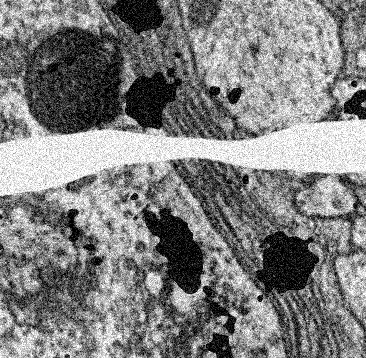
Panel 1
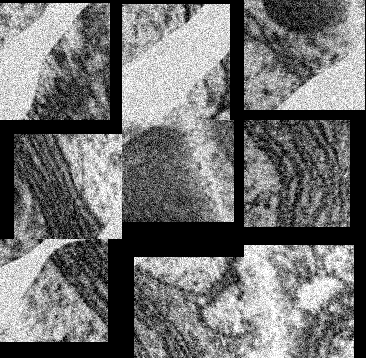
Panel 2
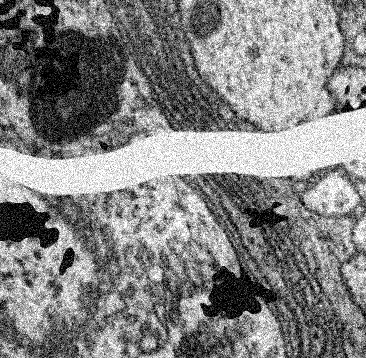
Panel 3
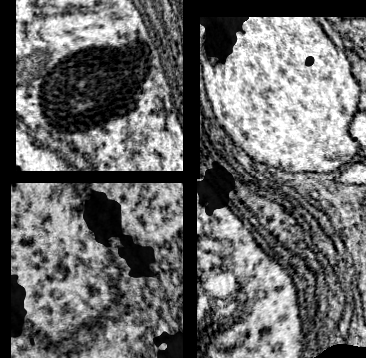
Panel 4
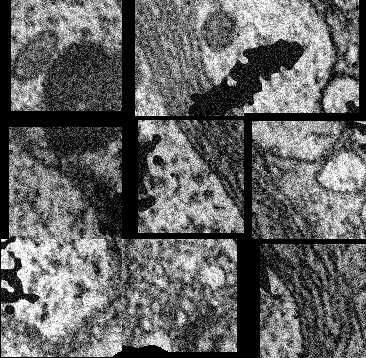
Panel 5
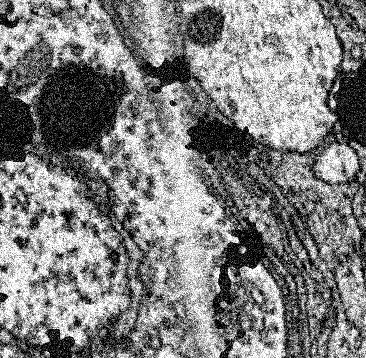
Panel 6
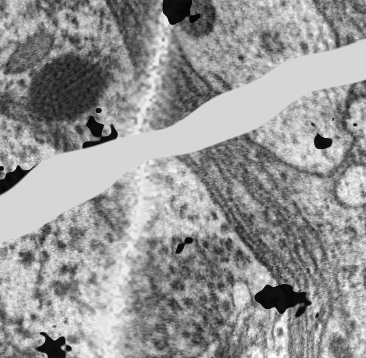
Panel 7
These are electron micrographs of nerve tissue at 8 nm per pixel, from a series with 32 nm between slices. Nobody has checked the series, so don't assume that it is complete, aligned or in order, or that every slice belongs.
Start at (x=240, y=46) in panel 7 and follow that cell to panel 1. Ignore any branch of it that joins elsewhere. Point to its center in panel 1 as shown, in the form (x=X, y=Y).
(x=270, y=43)

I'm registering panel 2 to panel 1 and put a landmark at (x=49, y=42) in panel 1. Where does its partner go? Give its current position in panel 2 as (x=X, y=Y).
(x=133, y=142)

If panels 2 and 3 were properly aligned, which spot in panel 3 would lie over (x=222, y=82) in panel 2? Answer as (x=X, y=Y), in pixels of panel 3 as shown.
(x=340, y=49)

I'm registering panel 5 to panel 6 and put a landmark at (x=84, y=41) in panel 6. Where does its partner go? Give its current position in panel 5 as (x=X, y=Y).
(x=93, y=24)

